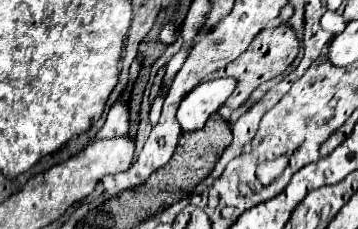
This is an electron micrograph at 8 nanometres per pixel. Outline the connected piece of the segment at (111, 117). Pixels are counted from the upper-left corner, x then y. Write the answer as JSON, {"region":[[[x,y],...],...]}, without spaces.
{"region":[[[120,97],[120,99],[112,105],[112,109],[110,109],[110,113],[108,113],[108,117],[106,117],[106,123],[104,123],[104,127],[98,131],[96,139],[122,137],[122,135],[128,133],[128,127],[130,127],[130,103],[128,103],[124,97]]]}

